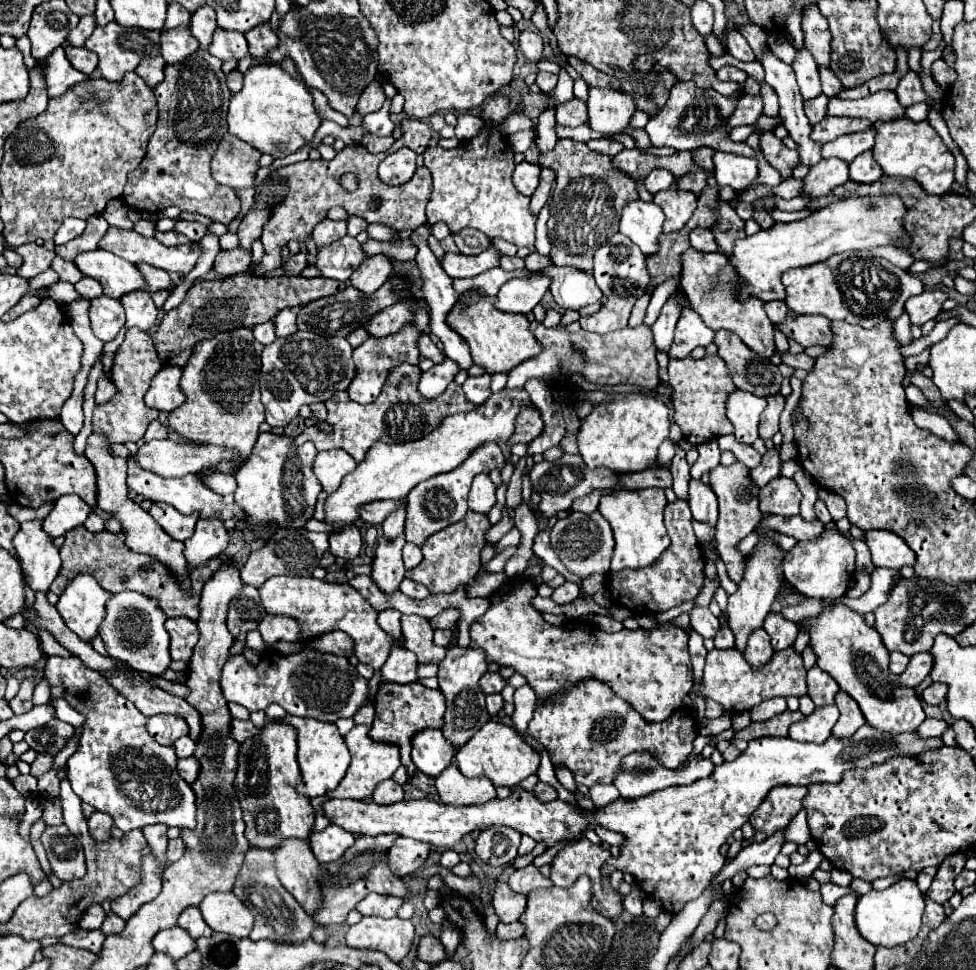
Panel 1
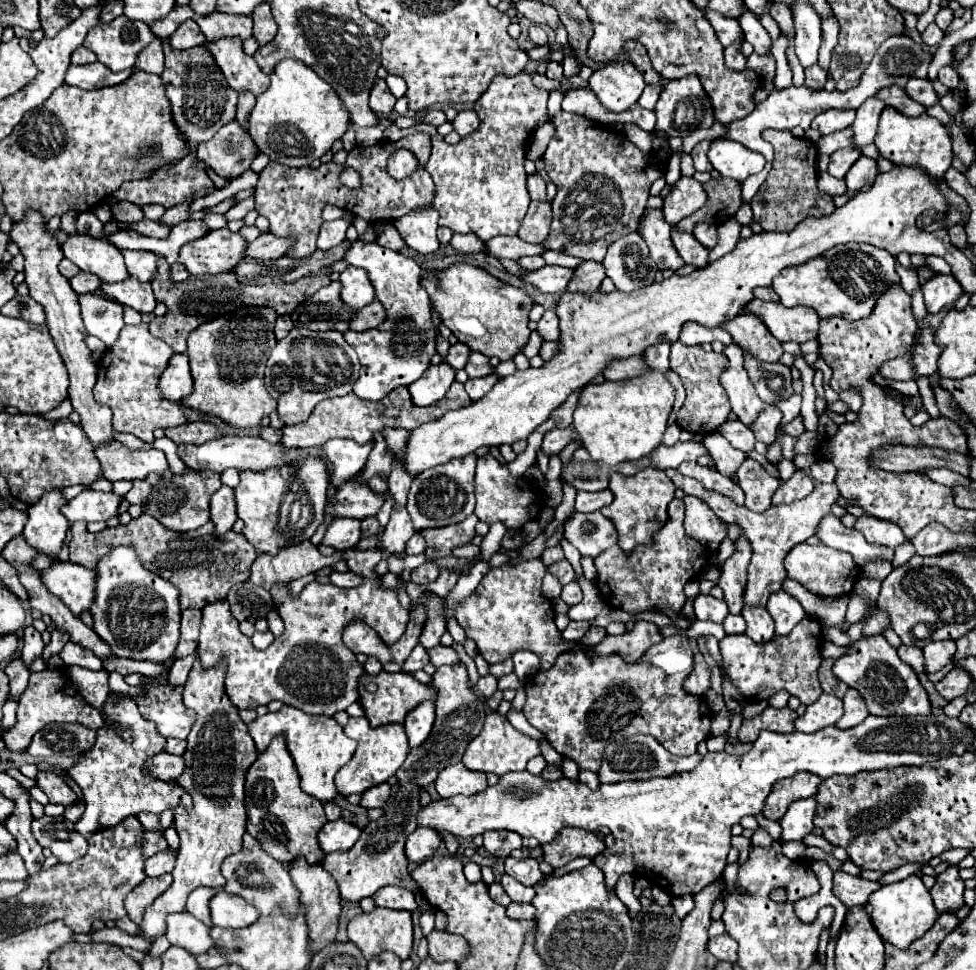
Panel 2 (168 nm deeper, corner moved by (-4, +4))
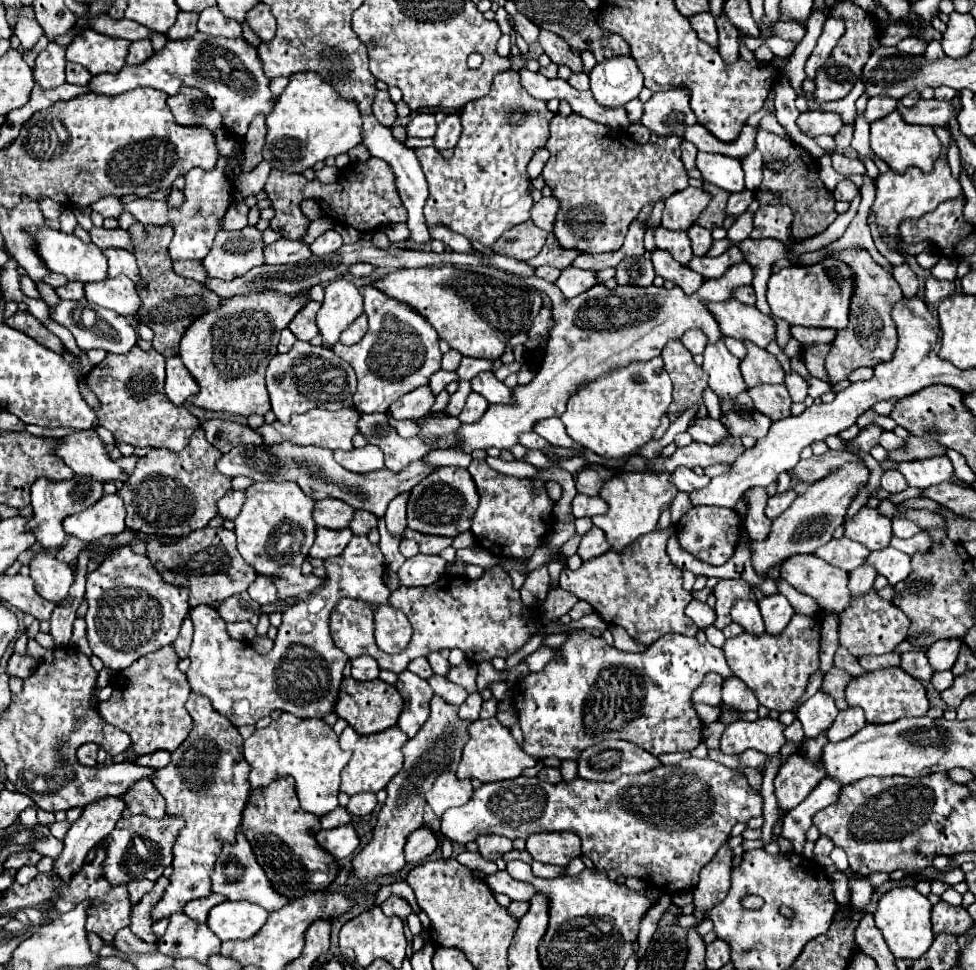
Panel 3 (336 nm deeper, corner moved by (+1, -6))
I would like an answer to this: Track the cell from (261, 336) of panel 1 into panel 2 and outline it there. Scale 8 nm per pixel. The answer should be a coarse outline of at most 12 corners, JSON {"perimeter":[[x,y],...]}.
{"perimeter":[[280,316],[276,320],[278,340],[288,336],[294,324],[290,316]]}

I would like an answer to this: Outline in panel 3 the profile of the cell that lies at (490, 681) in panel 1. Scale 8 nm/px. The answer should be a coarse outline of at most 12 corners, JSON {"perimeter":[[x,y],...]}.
{"perimeter":[[479,692],[469,694],[459,706],[459,716],[477,720],[483,698]]}

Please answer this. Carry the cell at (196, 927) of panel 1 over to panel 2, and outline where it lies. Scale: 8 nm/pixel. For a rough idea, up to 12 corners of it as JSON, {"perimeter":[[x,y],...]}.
{"perimeter":[[196,888],[188,896],[186,910],[198,920],[210,922],[208,902],[216,892]]}

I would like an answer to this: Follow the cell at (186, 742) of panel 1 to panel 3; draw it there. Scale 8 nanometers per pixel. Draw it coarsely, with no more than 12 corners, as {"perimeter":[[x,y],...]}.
{"perimeter":[[151,752],[135,764],[165,768],[171,760],[169,752]]}

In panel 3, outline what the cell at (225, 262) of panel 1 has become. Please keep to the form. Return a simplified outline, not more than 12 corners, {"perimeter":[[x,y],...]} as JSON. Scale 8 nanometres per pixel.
{"perimeter":[[279,238],[265,248],[265,264],[295,264],[309,256],[307,244]]}

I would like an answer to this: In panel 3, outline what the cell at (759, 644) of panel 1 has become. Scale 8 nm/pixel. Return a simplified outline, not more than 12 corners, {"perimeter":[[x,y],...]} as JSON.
{"perimeter":[[737,600],[731,608],[733,622],[747,634],[765,634],[757,602]]}

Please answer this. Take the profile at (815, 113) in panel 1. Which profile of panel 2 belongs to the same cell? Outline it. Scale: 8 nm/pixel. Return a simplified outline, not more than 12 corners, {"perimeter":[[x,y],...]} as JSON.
{"perimeter":[[822,66],[806,68],[806,86],[822,90],[828,74]]}

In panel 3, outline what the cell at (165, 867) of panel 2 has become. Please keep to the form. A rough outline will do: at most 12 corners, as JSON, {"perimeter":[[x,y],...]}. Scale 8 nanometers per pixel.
{"perimeter":[[131,880],[127,884],[131,904],[137,904],[155,882]]}

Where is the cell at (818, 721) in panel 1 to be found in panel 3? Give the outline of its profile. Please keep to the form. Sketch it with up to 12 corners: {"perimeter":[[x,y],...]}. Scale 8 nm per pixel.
{"perimeter":[[821,690],[797,710],[805,738],[827,732],[839,710]]}

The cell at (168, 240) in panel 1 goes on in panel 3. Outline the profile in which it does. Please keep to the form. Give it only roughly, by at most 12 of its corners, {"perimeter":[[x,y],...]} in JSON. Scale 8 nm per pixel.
{"perimeter":[[91,228],[91,240],[103,248],[131,250],[129,230]]}

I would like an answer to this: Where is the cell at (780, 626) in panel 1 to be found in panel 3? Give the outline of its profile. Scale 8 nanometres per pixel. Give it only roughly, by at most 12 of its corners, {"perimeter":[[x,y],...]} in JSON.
{"perimeter":[[783,594],[759,602],[767,634],[779,636],[793,616]]}

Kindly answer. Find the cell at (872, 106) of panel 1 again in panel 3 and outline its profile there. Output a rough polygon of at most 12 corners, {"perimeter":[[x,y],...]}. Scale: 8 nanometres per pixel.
{"perimeter":[[919,100],[917,106],[897,104],[909,124],[945,126],[953,116],[949,102]]}

